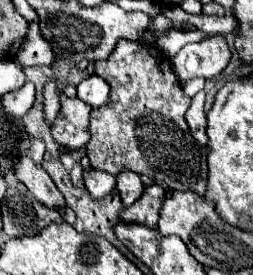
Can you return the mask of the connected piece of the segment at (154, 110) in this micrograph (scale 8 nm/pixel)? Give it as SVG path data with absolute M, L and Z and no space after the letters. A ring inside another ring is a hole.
M120 39L118 47L114 47L108 59L94 61L94 71L104 81L108 81L110 99L106 105L96 107L90 113L90 141L86 145L90 165L102 171L108 171L112 175L118 175L122 169L128 169L128 171L134 171L138 175L152 179L154 183L166 189L194 191L198 195L204 195L206 191L206 151L196 143L196 139L188 131L184 113L190 107L192 99L182 93L178 77L174 75L170 67L170 57L164 51L156 49L154 45ZM140 129L144 131L144 151L142 151L142 141L138 137Z

